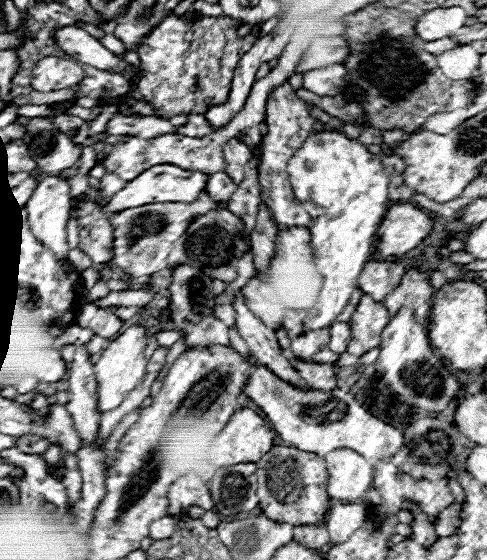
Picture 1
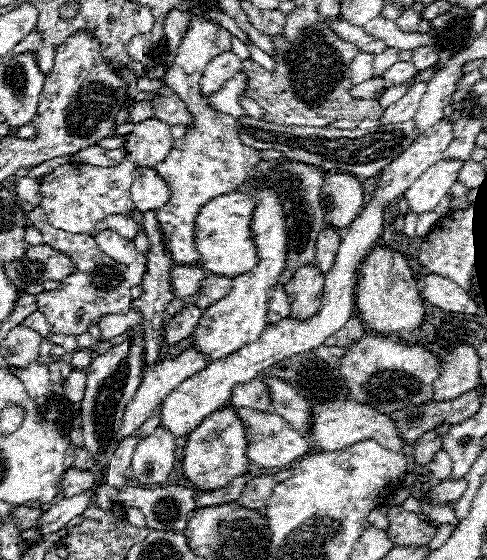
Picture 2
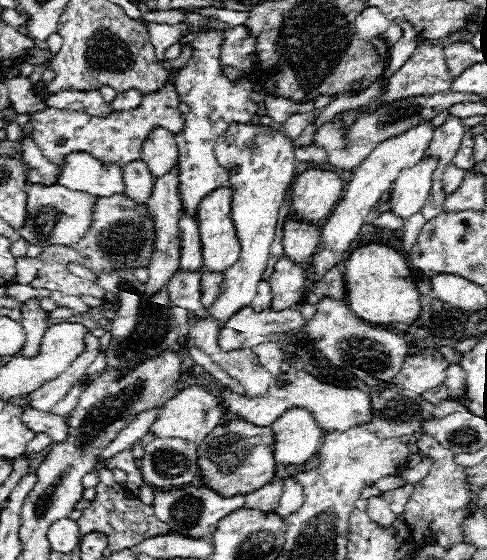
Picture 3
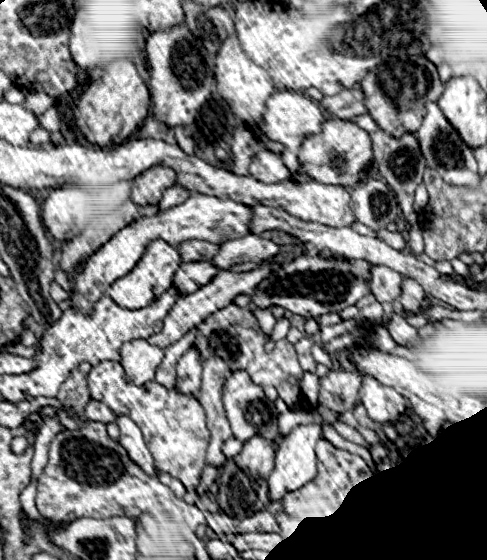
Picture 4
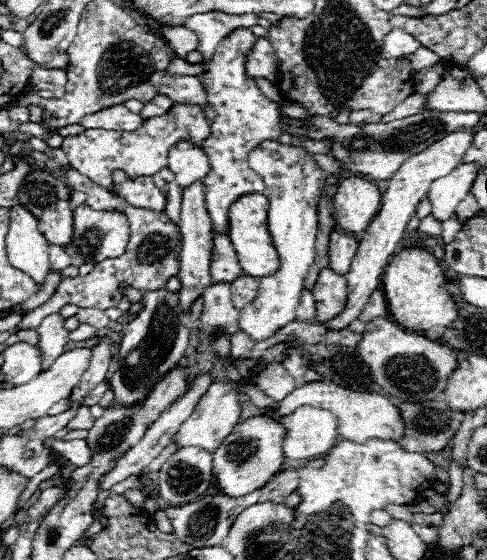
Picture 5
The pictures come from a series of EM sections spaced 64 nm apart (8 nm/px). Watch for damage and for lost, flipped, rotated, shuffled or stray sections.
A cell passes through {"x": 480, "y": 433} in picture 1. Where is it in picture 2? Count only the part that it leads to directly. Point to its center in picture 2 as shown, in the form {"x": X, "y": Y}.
{"x": 459, "y": 373}

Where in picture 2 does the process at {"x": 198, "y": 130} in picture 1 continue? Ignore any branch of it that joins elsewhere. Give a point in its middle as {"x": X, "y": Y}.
{"x": 141, "y": 111}

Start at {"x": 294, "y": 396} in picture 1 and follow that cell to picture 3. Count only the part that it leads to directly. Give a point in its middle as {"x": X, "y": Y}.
{"x": 338, "y": 410}

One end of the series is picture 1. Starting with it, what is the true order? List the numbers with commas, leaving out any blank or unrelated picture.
1, 3, 5, 4, 2

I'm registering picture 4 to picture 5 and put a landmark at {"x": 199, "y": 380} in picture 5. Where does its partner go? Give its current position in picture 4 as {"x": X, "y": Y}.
{"x": 306, "y": 234}

